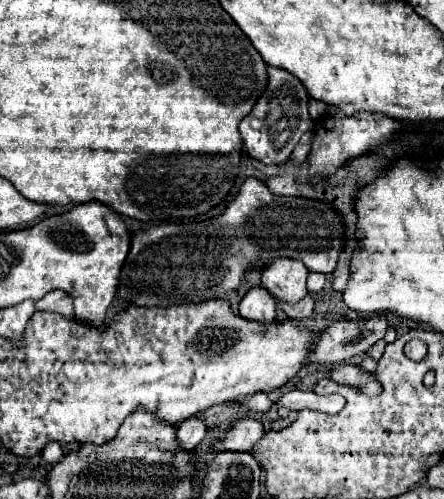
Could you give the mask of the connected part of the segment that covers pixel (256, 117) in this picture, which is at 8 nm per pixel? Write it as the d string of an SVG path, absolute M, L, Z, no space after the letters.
M268 68L268 74L270 74L268 88L256 102L252 112L242 120L240 134L246 152L252 158L260 160L262 164L272 166L272 164L284 164L284 160L290 158L300 136L310 128L310 114L308 114L308 92L296 76L280 68Z

